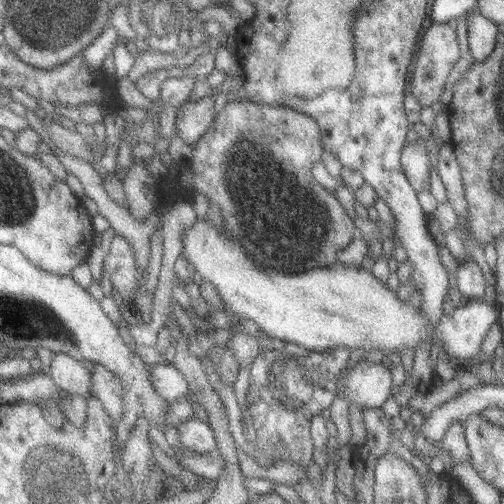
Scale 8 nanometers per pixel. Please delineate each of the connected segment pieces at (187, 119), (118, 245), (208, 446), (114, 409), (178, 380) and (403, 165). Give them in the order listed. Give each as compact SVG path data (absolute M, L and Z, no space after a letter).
M211 91L207 97L186 103L180 111L176 111L174 116L176 136L185 144L195 144L209 128L214 118L212 106L215 95Z
M113 235L102 260L102 271L124 302L131 301L135 286L141 283L134 260L130 244L121 235Z
M196 418L177 424L175 432L179 444L185 450L203 455L211 453L216 448L211 428Z
M93 364L93 368L89 368L89 370L91 397L101 404L108 418L116 423L123 412L121 382L99 364Z
M155 364L149 368L151 390L167 403L187 398L189 388L183 376L172 365Z
M422 138L415 142L406 143L401 149L400 168L407 183L415 192L421 192L428 188L431 166L428 161Z

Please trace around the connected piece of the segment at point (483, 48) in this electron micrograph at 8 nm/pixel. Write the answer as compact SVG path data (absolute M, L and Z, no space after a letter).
M474 8L465 14L467 17L467 44L473 62L481 62L497 45L497 28L487 17L481 16Z

